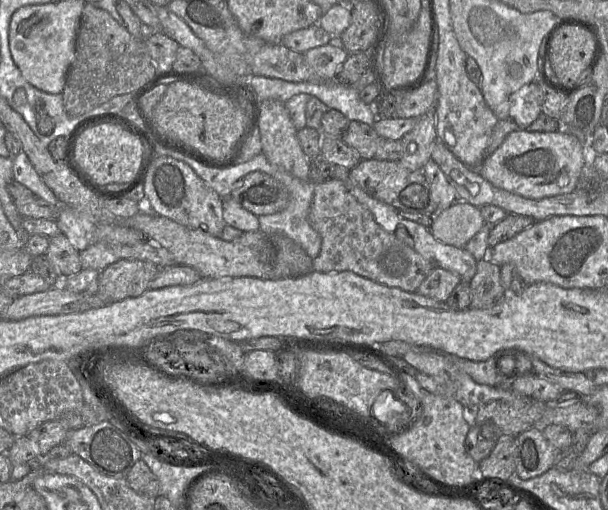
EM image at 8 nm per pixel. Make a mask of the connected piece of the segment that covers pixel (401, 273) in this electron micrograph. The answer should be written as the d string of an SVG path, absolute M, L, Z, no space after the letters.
M340 180L314 185L308 221L321 236L321 250L313 259L313 271L352 271L388 287L416 292L431 271L438 267L398 240L394 234L386 232Z

